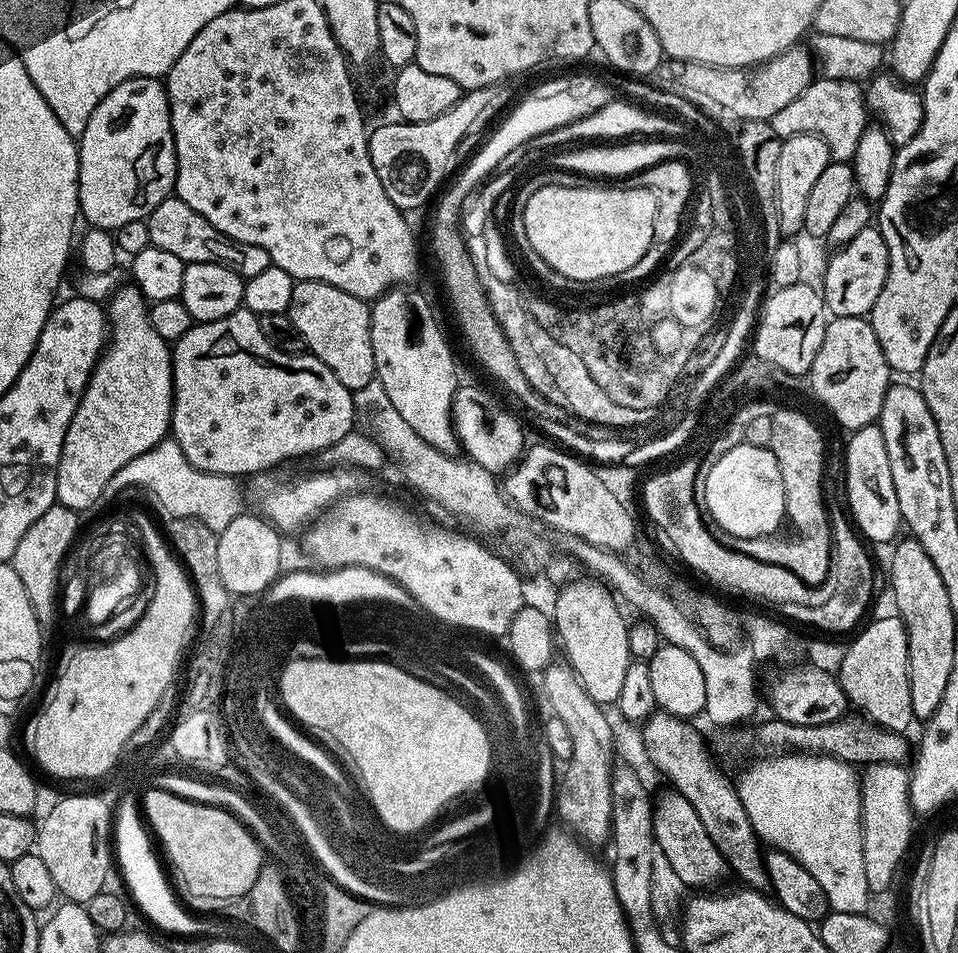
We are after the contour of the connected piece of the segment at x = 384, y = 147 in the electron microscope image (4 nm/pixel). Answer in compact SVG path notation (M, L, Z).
M499 84L473 88L465 91L460 101L446 114L430 122L414 122L413 124L395 122L396 124L380 124L376 129L371 129L368 132L370 162L374 162L374 171L378 174L378 182L382 182L382 190L386 190L386 198L390 198L390 202L394 202L394 206L398 206L401 210L409 210L408 208L422 207L432 195L435 197L445 183L444 175L451 170L452 163L456 160L456 151L459 150L464 135L491 110L492 104L499 102L502 96L501 91L503 89Z

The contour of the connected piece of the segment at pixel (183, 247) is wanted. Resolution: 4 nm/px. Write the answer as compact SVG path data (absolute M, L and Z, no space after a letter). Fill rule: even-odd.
M173 194L167 196L150 215L148 215L148 229L150 230L150 245L158 250L166 250L182 258L185 264L197 264L198 262L214 262L225 264L227 268L234 269L245 280L254 278L254 274L262 274L262 270L273 267L270 254L262 250L262 246L250 246L239 244L226 234L222 234L198 210L186 206L180 197Z

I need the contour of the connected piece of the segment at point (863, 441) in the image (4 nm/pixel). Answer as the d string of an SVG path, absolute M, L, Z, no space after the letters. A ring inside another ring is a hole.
M879 423L868 424L851 433L848 449L844 452L844 468L848 471L847 511L865 541L884 544L897 539L896 531L902 528L894 478L890 478L890 458L886 454L886 438L882 438Z

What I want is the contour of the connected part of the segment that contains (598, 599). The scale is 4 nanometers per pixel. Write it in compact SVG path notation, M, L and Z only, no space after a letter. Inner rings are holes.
M579 580L569 583L565 587L569 588L559 593L554 632L559 643L560 640L564 643L567 663L576 671L586 694L590 694L596 704L612 706L618 694L622 694L622 682L630 662L627 644L630 624L624 621L617 599L604 593L606 588L603 583L591 584L588 580Z

